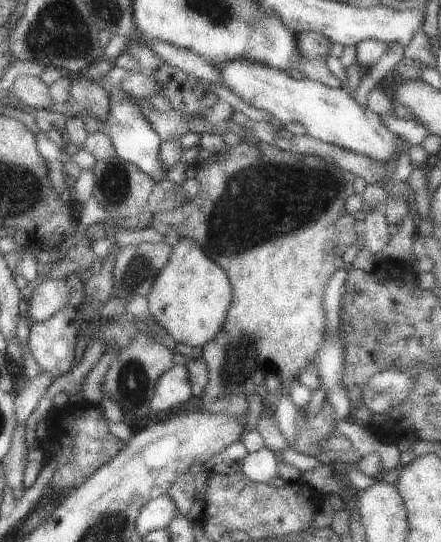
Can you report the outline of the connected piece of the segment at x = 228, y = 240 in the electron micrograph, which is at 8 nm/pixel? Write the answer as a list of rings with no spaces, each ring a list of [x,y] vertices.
[[[242,141],[234,147],[228,147],[225,152],[224,159],[216,161],[212,158],[210,161],[205,161],[197,169],[195,178],[200,182],[200,190],[197,195],[176,209],[154,214],[151,226],[164,236],[169,233],[178,233],[182,238],[193,239],[220,267],[225,269],[232,281],[234,297],[226,323],[224,323],[218,337],[202,347],[201,358],[206,362],[209,380],[205,385],[202,397],[199,397],[201,403],[210,403],[210,401],[216,403],[218,397],[225,395],[243,393],[247,397],[254,394],[261,397],[264,404],[269,404],[273,412],[275,405],[272,400],[267,399],[269,393],[264,388],[264,381],[268,381],[268,377],[272,377],[272,373],[274,373],[280,377],[283,387],[288,389],[292,382],[298,381],[298,377],[300,377],[300,373],[304,373],[304,369],[308,369],[309,365],[316,364],[318,351],[322,349],[325,337],[328,337],[328,285],[332,285],[332,277],[336,277],[336,273],[340,273],[340,269],[350,267],[348,249],[352,249],[352,245],[359,242],[359,237],[354,231],[356,219],[353,213],[346,213],[346,199],[349,196],[348,173],[345,169],[336,167],[330,160],[325,160],[320,156],[300,155],[284,151],[262,141],[256,144]]]

